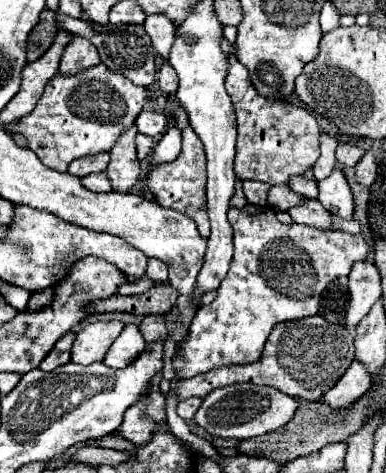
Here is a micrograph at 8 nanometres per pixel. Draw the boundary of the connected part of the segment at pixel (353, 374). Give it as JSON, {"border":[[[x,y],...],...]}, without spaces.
{"border":[[[354,360],[352,366],[346,370],[346,374],[338,380],[338,384],[334,388],[330,388],[324,394],[324,402],[334,410],[334,412],[344,412],[348,408],[352,408],[352,404],[362,398],[370,388],[370,376],[366,372],[366,368]]]}

